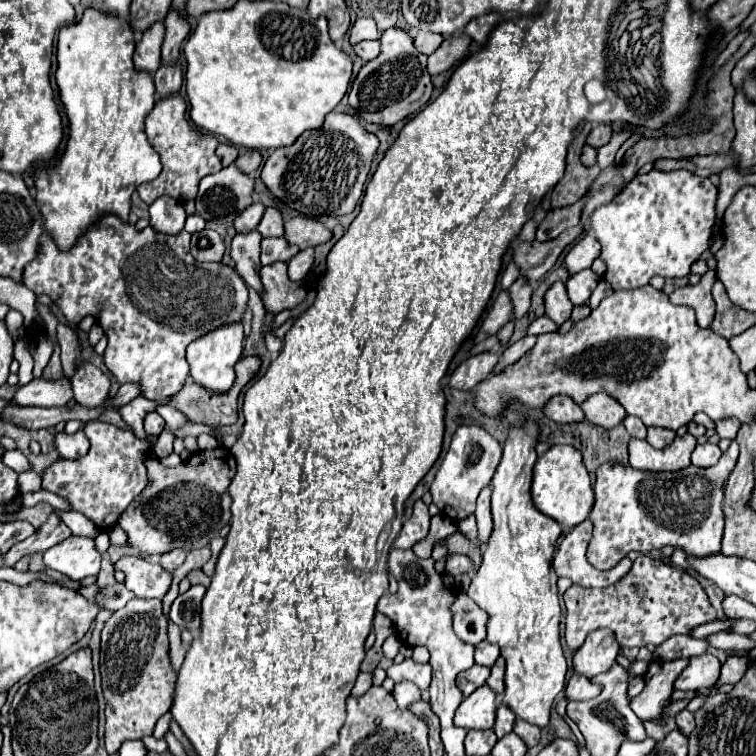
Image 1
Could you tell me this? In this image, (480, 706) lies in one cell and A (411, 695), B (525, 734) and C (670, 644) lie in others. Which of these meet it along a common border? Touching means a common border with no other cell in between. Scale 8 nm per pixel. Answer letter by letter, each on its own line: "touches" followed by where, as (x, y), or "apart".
A: apart
B: apart
C: apart

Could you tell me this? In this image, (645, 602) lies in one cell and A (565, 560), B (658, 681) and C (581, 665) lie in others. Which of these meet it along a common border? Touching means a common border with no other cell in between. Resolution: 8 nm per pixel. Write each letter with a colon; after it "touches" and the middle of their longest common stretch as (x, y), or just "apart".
A: touches (604, 586)
B: apart
C: touches (602, 628)

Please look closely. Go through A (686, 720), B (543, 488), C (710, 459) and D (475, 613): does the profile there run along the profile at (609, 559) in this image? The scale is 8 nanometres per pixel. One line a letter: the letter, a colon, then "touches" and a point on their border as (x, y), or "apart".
A: apart
B: touches (593, 501)
C: touches (707, 466)
D: apart

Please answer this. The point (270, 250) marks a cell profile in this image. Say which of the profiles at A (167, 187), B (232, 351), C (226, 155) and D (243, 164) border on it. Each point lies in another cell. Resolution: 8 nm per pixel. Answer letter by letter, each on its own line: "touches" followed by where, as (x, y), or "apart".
A: apart
B: apart
C: apart
D: apart

